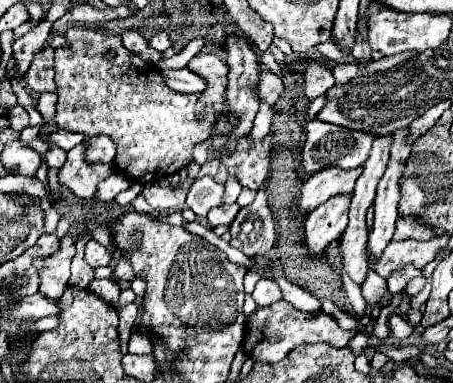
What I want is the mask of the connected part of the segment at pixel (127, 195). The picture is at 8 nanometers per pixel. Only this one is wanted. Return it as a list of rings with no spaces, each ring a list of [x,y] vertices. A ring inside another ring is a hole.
[[[133,182],[127,190],[122,191],[116,196],[115,201],[117,204],[122,206],[128,205],[142,191],[143,191],[143,185],[138,182],[136,182],[136,184]]]

